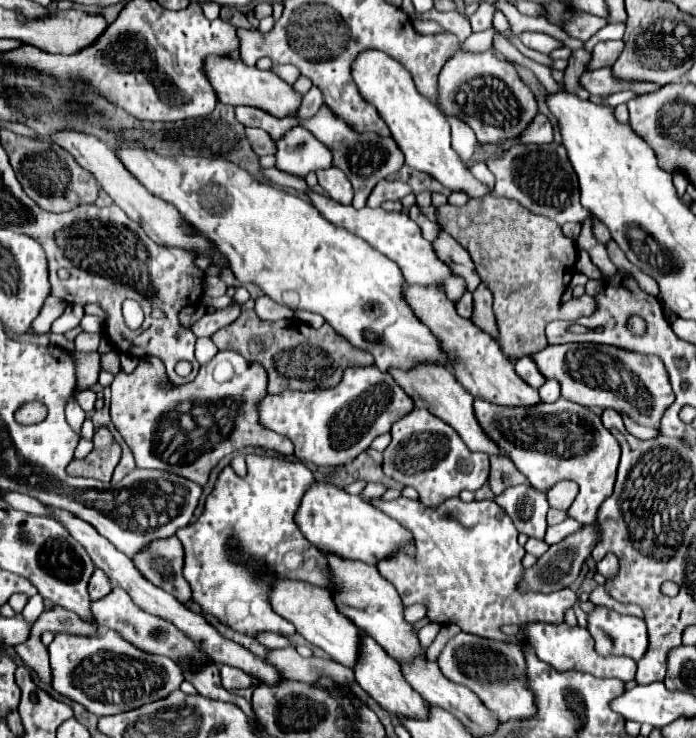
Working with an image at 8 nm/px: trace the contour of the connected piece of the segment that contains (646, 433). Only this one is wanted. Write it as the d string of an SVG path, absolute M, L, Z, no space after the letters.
M621 414L621 418L625 420L625 428L627 428L633 436L643 438L643 440L649 440L649 438L655 438L655 436L657 436L657 430L653 430L653 428L645 428L645 426L637 424L635 420L631 420L631 418L625 416L625 414Z

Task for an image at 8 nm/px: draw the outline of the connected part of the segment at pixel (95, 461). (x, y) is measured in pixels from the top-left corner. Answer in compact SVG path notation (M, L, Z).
M106 426L95 432L93 442L95 442L95 450L83 460L73 458L69 462L67 472L69 472L69 476L87 476L87 478L97 478L97 480L109 484L113 470L121 460L121 446L115 442Z

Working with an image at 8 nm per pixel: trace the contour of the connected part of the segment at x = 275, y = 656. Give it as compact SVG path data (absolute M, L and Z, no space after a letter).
M293 646L283 648L283 650L269 650L267 660L269 664L273 664L273 668L281 668L287 680L299 680L299 682L311 684L321 676L331 676L337 684L343 684L347 690L349 690L349 682L355 680L351 668L345 668L337 664L335 660L319 662L319 658L315 656L303 658L297 654Z

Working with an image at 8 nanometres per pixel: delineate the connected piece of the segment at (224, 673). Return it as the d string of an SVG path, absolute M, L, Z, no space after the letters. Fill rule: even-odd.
M221 666L221 680L225 690L239 690L251 686L251 678L233 666Z

